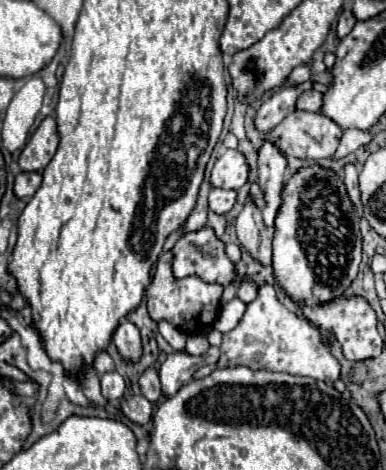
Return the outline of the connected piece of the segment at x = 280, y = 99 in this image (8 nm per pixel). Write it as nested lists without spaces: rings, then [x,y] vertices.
[[[305,81],[305,83],[297,85],[297,87],[287,87],[287,89],[279,91],[279,93],[273,93],[269,99],[265,99],[259,105],[257,113],[255,113],[255,119],[253,119],[255,129],[261,131],[261,133],[271,131],[277,123],[283,121],[285,115],[289,115],[295,109],[297,95],[301,91],[305,91],[305,89],[311,89],[309,81]]]

